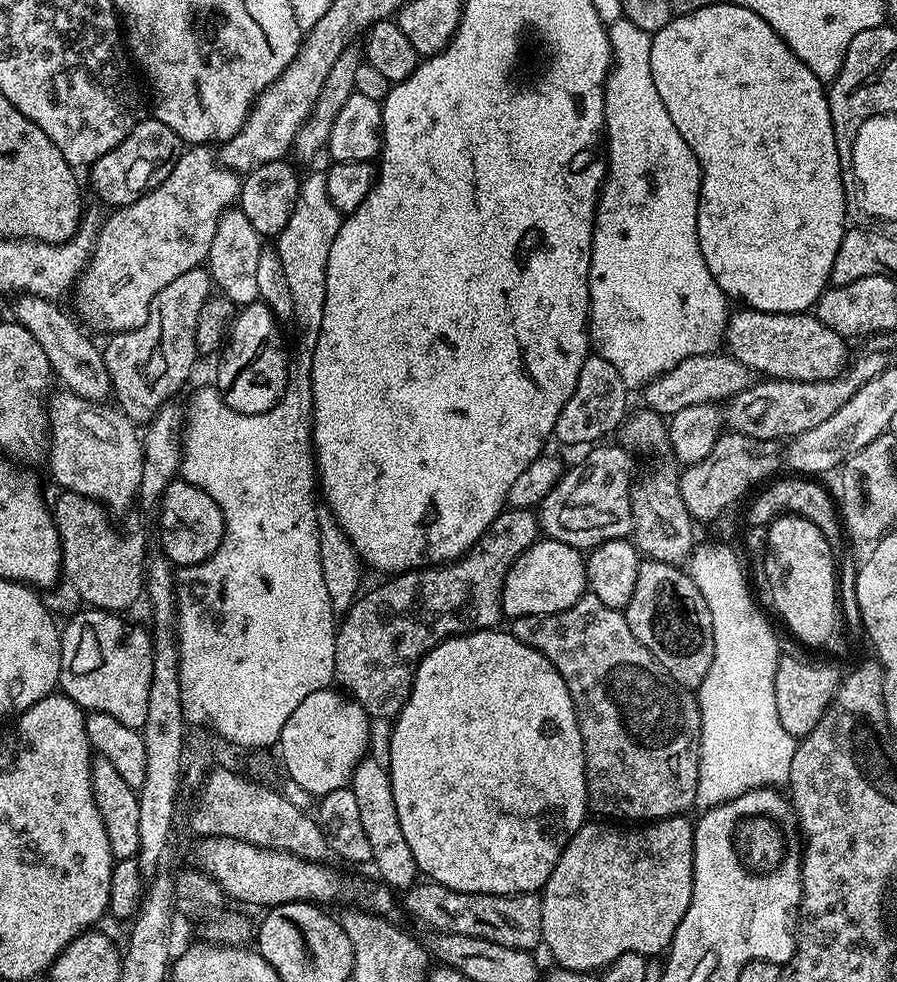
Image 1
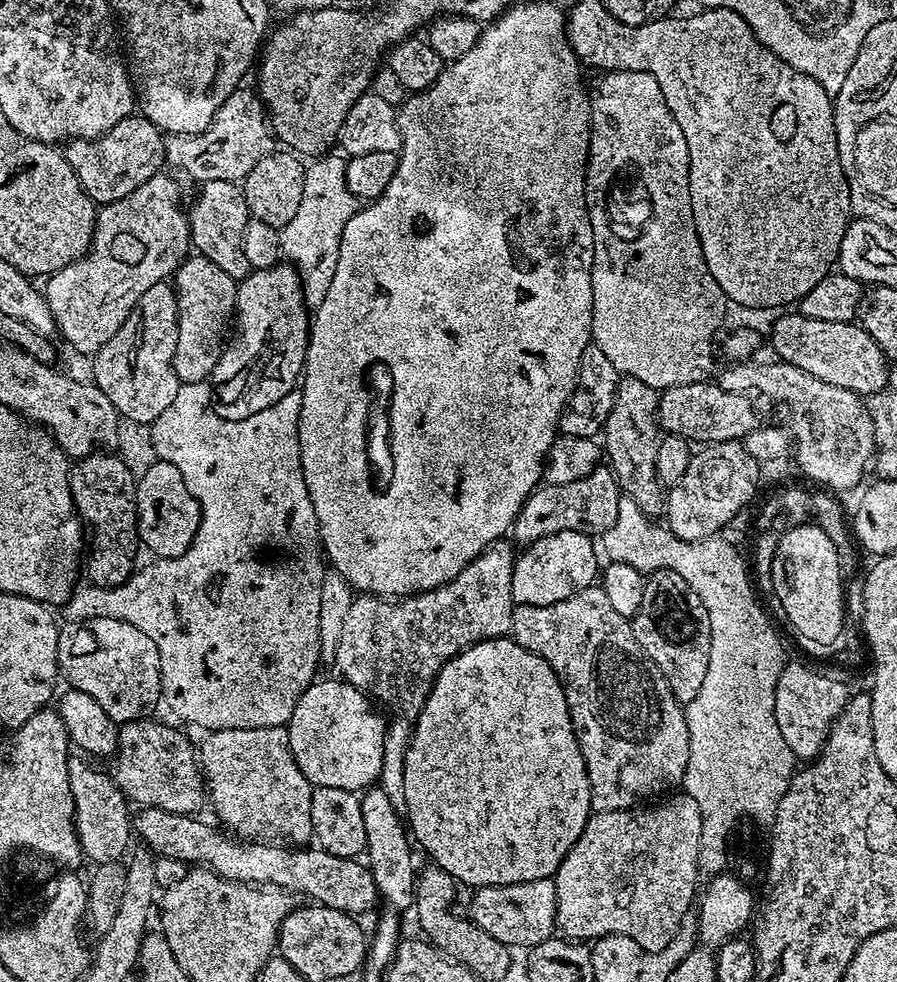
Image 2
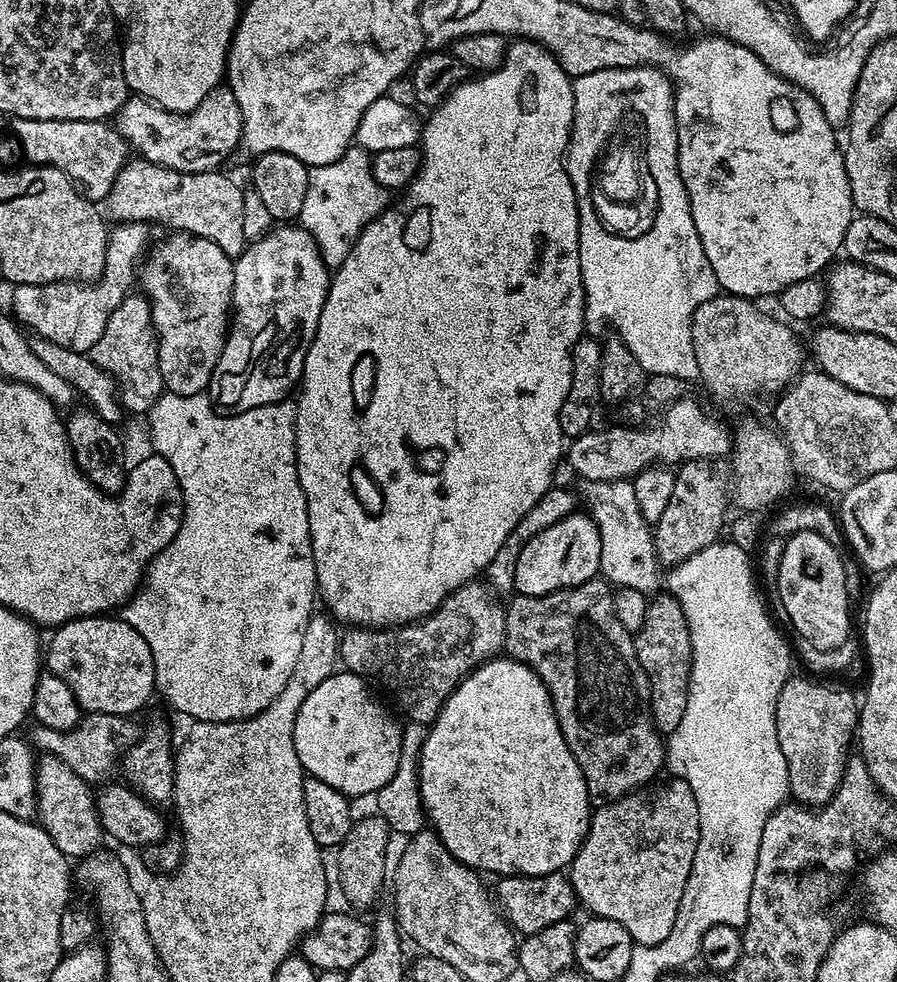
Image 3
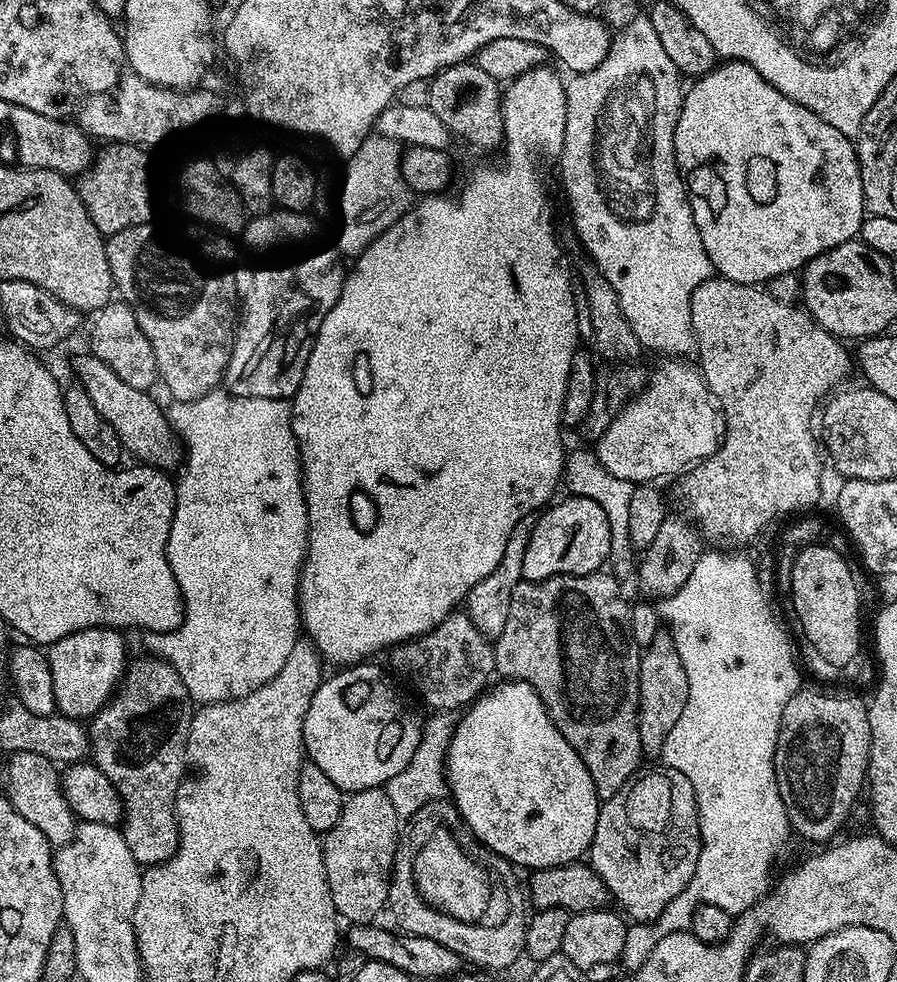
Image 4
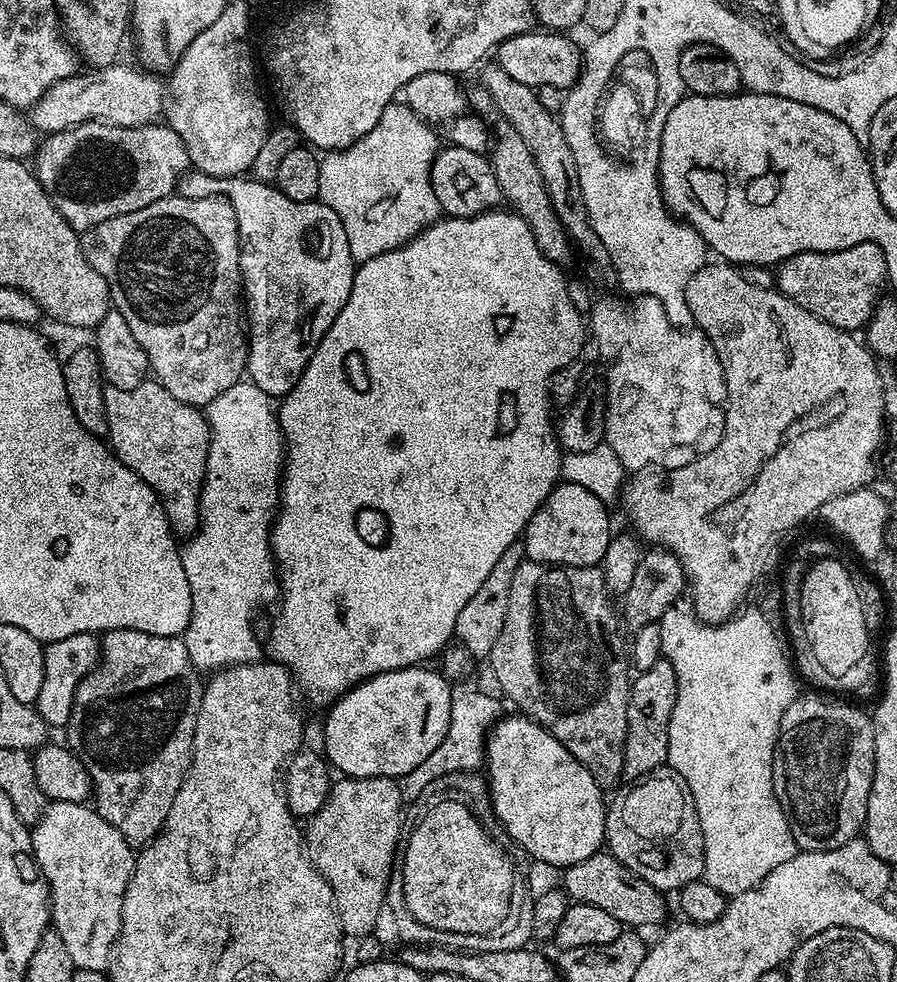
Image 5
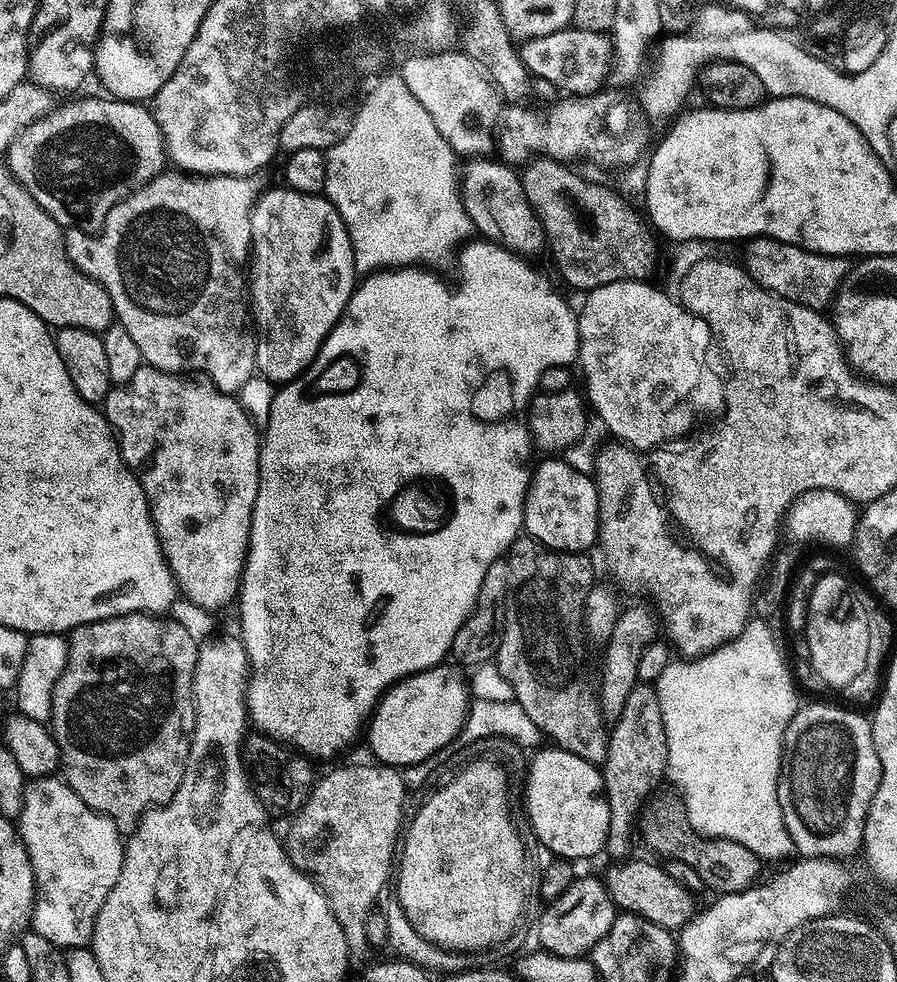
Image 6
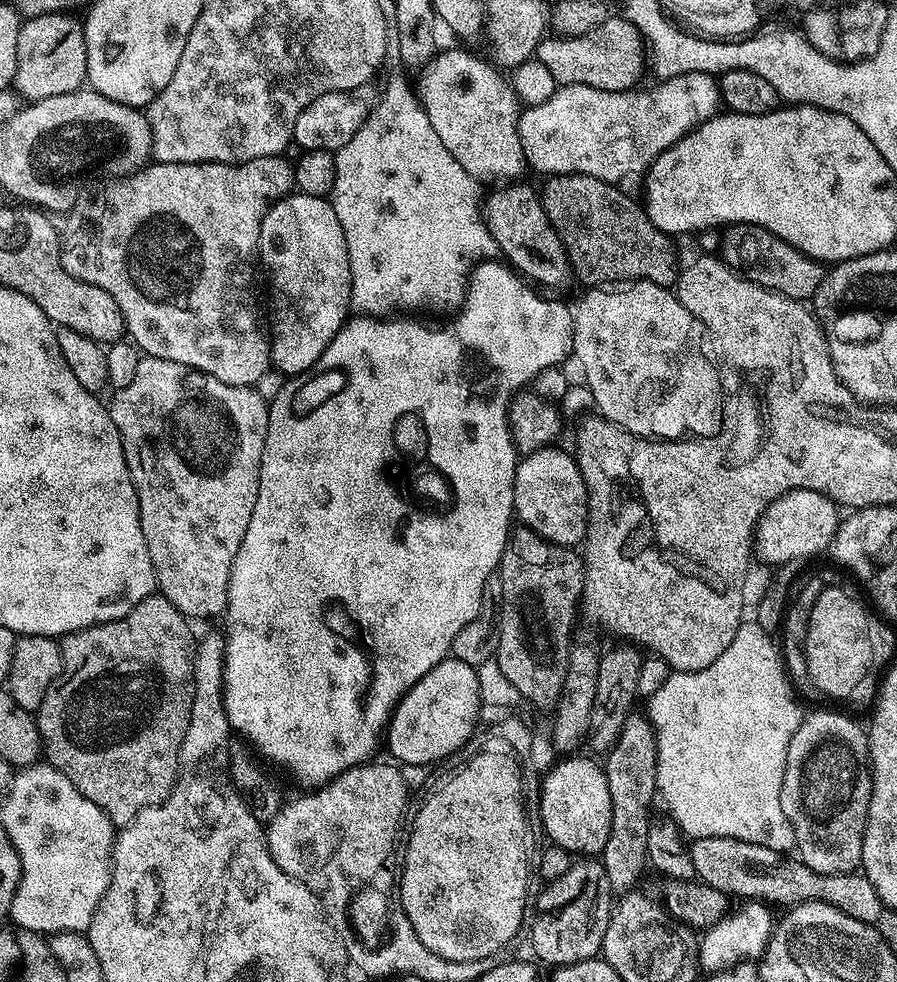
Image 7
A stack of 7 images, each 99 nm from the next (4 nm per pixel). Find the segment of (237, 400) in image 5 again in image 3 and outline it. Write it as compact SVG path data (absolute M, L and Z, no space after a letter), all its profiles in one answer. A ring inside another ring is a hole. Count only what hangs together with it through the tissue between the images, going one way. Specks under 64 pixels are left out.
M165 391L146 413L146 420L148 436L152 439L151 451L166 458L166 462L170 462L180 483L184 495L184 517L180 523L179 534L148 565L146 587L137 591L136 595L119 609L119 619L134 626L134 630L138 630L142 638L146 638L146 646L150 646L150 654L154 654L156 687L159 695L164 695L169 704L177 708L182 715L193 716L191 719L196 722L249 720L251 716L257 716L259 712L266 710L266 706L270 706L274 698L278 698L284 692L286 684L290 682L294 666L298 666L298 654L302 654L302 638L306 635L306 626L314 615L315 608L312 607L318 604L308 503L302 490L302 482L298 478L296 465L295 403L281 402L258 406L254 414L221 414L207 395L183 396Z

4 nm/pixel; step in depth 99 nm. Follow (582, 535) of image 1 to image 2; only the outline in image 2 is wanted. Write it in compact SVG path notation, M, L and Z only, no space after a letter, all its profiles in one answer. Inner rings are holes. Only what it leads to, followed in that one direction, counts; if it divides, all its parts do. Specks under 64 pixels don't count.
M608 466L596 468L586 478L578 478L578 482L544 484L528 495L510 529L511 539L517 545L527 546L538 542L538 538L546 538L562 530L578 530L590 537L606 533L610 526L614 526L614 522L618 522L621 499L620 485Z

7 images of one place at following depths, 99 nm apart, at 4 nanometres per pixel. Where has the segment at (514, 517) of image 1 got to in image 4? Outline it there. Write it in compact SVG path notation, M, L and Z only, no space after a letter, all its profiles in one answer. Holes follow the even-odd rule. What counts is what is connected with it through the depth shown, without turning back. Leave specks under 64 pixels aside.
M457 610L451 612L436 628L430 632L417 636L414 640L408 640L405 644L397 644L387 653L387 667L397 672L426 703L437 713L455 713L455 708L463 709L472 703L489 687L491 676L497 675L496 650L493 641L484 636L474 622L470 622L467 611Z

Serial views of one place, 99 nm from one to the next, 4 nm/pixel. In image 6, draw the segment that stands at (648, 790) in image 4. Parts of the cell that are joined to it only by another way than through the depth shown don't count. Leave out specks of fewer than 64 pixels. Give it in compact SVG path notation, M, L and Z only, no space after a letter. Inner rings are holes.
M667 791L653 795L639 813L638 836L644 839L645 846L657 852L661 861L685 864L698 870L698 878L702 878L705 889L713 888L716 894L741 892L757 883L759 876L756 875L762 867L758 857L736 842L710 840L697 834L688 821L684 801L675 791Z

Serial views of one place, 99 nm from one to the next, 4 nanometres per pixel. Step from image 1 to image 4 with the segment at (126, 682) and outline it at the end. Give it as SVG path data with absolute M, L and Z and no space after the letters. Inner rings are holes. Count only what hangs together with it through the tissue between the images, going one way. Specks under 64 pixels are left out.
M87 628L51 644L46 655L50 678L54 678L54 700L59 715L84 722L112 699L130 663L124 636L123 631L114 628Z

